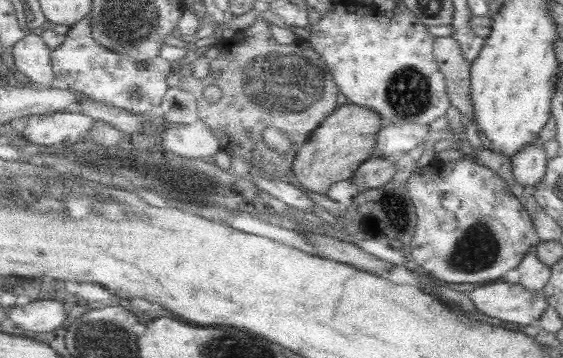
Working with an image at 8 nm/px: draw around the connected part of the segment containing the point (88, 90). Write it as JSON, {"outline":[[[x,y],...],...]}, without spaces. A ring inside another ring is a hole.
{"outline":[[[83,19],[81,23],[73,25],[73,29],[67,33],[67,41],[53,51],[53,67],[57,79],[67,83],[69,87],[81,91],[81,95],[95,99],[103,105],[113,105],[127,109],[131,113],[151,117],[153,113],[161,111],[163,99],[169,93],[169,75],[173,73],[173,65],[167,59],[155,57],[153,61],[139,63],[131,57],[113,53],[111,49],[101,47],[93,37],[95,27],[93,19]]]}

